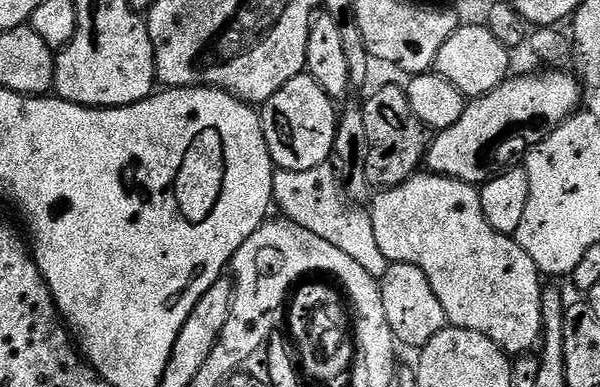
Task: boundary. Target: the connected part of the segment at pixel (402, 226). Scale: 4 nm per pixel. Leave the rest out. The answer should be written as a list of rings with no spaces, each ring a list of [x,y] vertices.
[[[418,174],[399,186],[378,191],[372,197],[372,204],[371,215],[379,249],[390,262],[419,266],[419,270],[427,274],[427,282],[431,282],[435,298],[443,302],[446,321],[452,327],[475,330],[491,338],[495,346],[513,358],[532,353],[538,347],[543,336],[543,277],[535,262],[531,262],[527,250],[520,248],[512,235],[495,230],[491,222],[487,222],[481,193],[474,185],[449,176]]]

